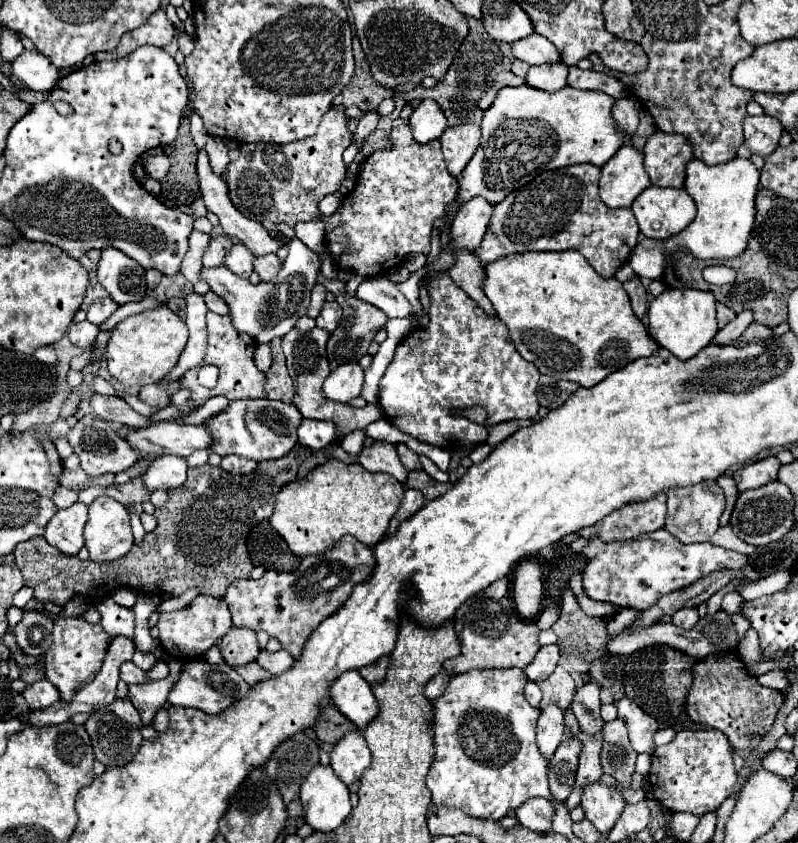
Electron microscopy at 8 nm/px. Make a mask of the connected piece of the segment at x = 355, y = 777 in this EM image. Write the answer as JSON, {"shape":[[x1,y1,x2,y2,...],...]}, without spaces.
{"shape":[[362,732,346,734,338,746,334,746,332,754,332,770,346,784,354,784,362,778,364,770,372,764,372,754]]}

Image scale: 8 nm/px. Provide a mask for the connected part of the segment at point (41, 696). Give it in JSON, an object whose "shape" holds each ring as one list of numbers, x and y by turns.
{"shape":[[40,680,38,684,26,686,22,696,28,702,30,710,44,710,60,700,60,692,48,680]]}

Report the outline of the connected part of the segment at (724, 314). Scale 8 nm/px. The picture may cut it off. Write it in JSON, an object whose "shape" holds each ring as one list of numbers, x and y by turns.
{"shape":[[716,304,716,308,718,308,718,328,724,328,730,320,734,320,736,318,736,314,728,308,728,306,724,306,724,304]]}

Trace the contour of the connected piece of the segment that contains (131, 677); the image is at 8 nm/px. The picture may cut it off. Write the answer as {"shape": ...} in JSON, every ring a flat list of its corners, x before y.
{"shape":[[128,660,128,662,124,662,124,664,120,666,120,680,124,680,126,684,144,682,144,680,146,680,146,674,144,674,138,666,134,666,134,664]]}

